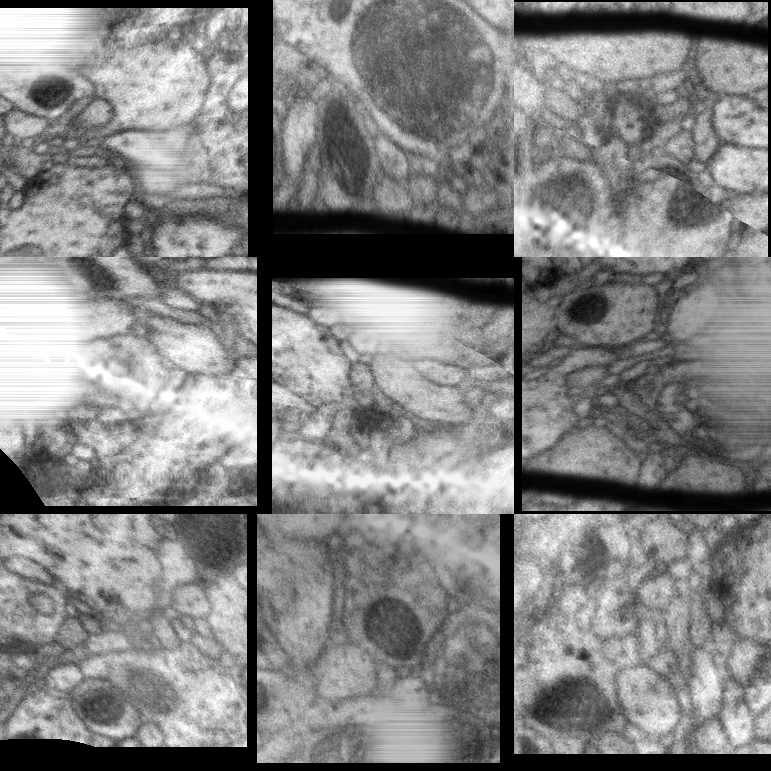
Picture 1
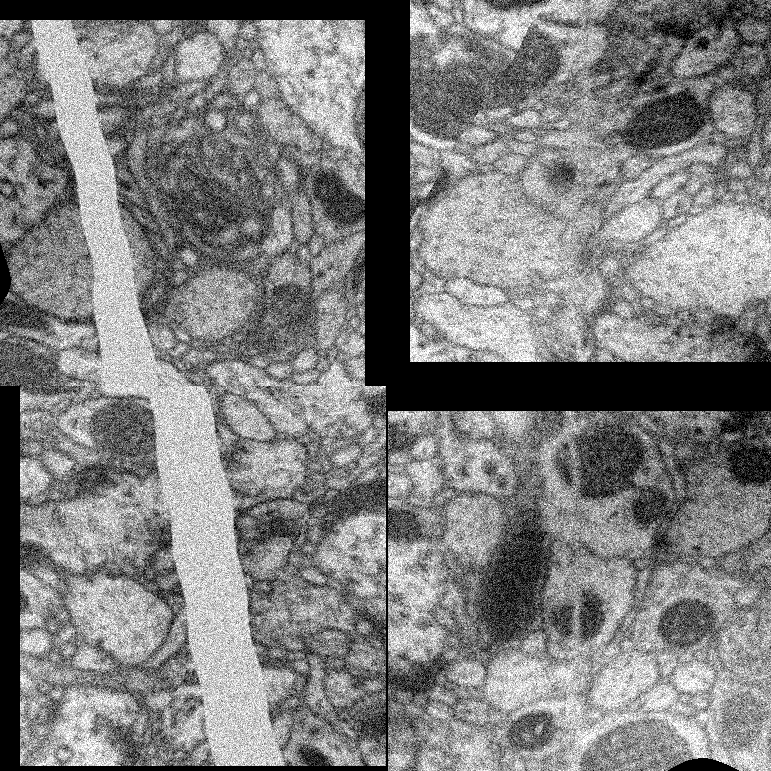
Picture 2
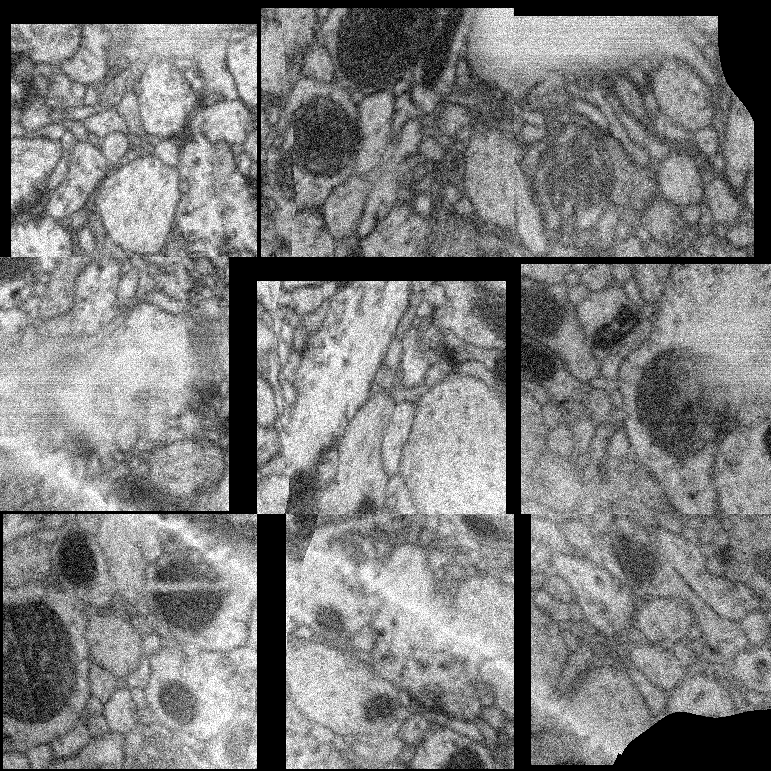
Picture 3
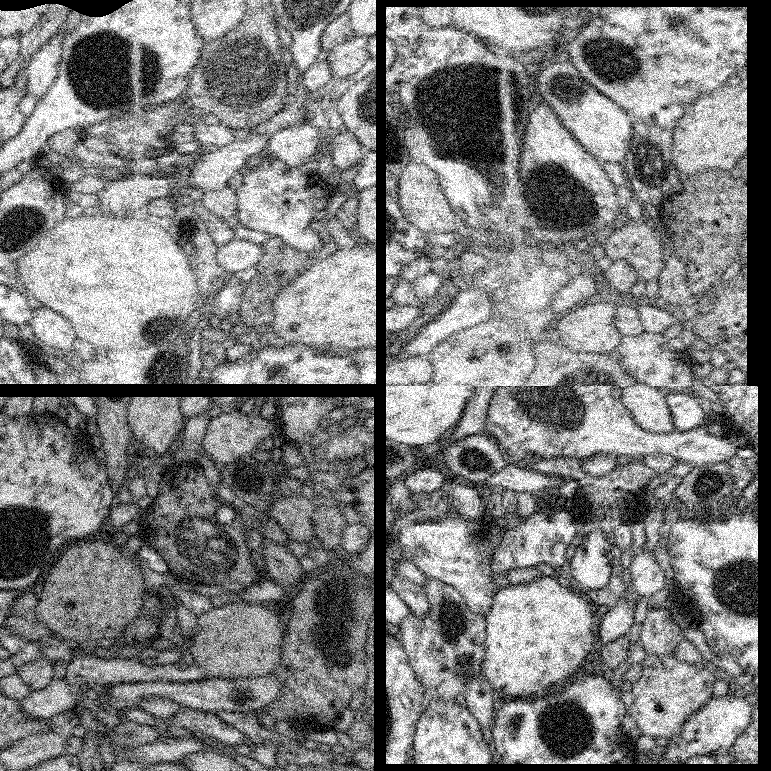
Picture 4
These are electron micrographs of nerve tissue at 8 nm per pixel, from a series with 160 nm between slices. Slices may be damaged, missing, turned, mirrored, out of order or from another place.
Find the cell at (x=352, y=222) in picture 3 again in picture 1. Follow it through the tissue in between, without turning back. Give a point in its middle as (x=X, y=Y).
(x=192, y=348)

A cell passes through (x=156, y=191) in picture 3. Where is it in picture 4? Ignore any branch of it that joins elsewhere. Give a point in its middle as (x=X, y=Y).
(x=532, y=637)

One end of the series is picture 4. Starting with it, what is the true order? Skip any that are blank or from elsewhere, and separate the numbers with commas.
4, 3, 2, 1

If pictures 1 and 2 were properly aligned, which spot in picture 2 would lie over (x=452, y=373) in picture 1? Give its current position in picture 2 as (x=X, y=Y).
(x=486, y=294)

